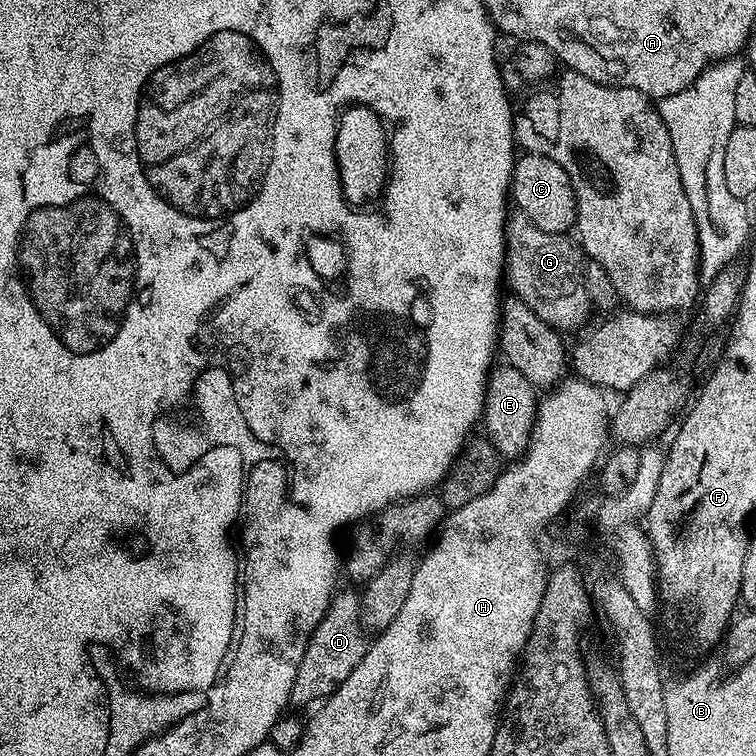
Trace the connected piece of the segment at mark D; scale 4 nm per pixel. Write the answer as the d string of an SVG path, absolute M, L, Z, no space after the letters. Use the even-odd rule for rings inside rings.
M337 591L322 622L318 622L318 626L314 626L314 634L310 634L306 654L302 654L302 662L298 662L298 674L294 674L291 703L315 705L327 700L339 684L350 678L354 666L358 666L358 662L362 662L362 658L368 652L370 640L364 635L366 629L360 620L359 595L355 591Z

